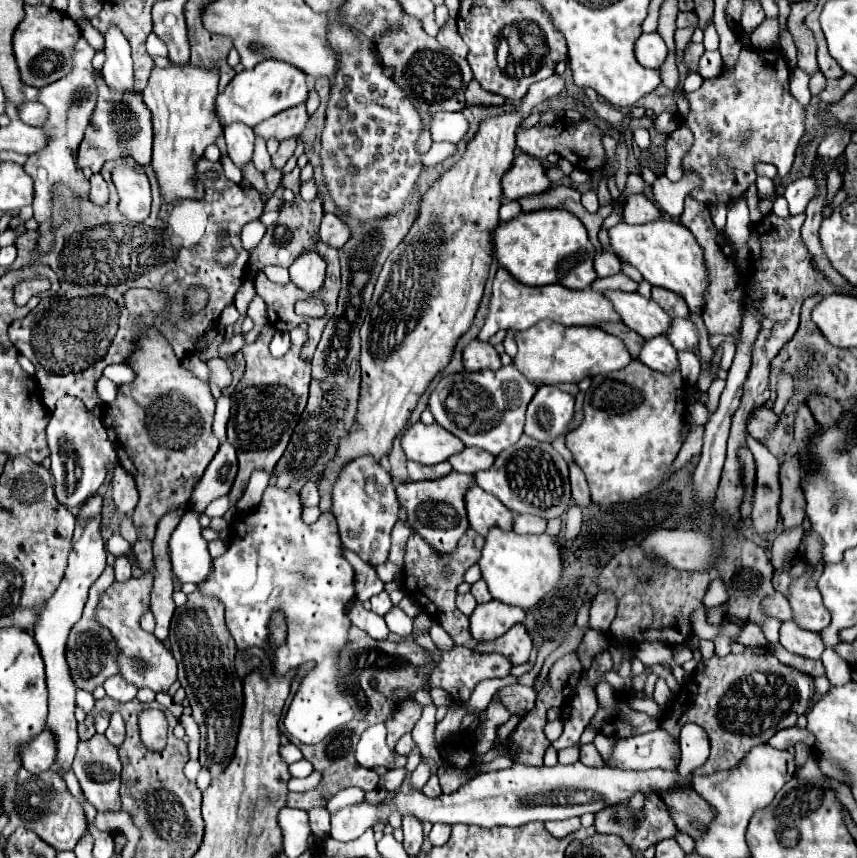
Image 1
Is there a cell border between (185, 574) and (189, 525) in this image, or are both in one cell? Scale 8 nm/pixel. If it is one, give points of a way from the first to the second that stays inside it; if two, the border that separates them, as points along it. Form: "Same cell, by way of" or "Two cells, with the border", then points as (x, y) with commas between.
Same cell, by way of (194, 552)

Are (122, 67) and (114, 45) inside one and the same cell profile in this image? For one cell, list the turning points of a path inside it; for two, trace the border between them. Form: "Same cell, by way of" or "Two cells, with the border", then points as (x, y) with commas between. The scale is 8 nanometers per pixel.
Same cell, by way of (125, 65)

